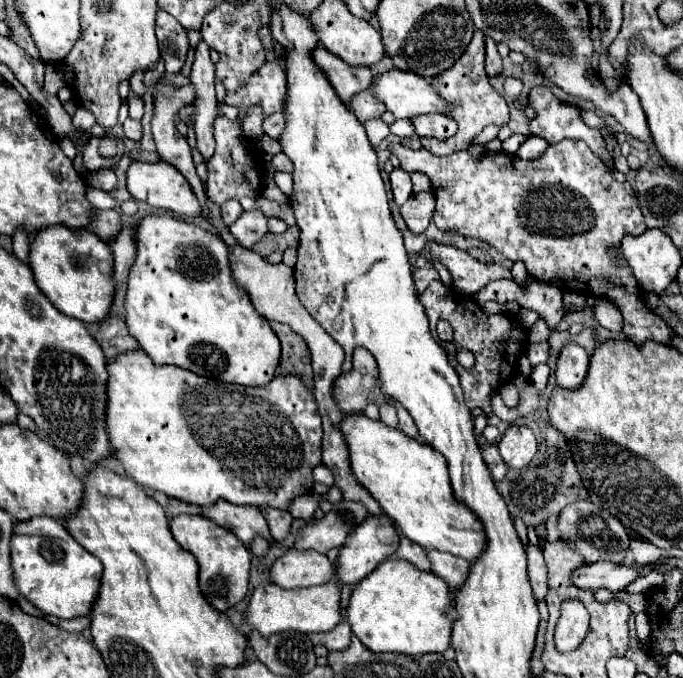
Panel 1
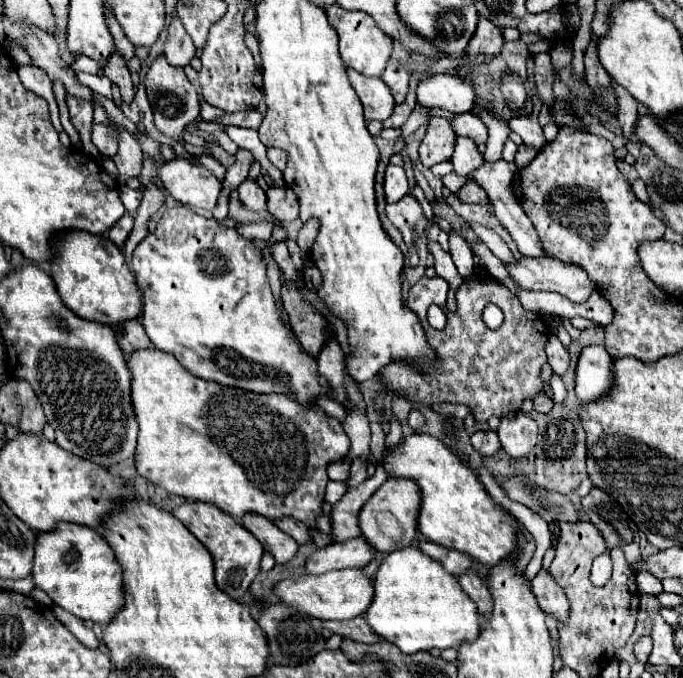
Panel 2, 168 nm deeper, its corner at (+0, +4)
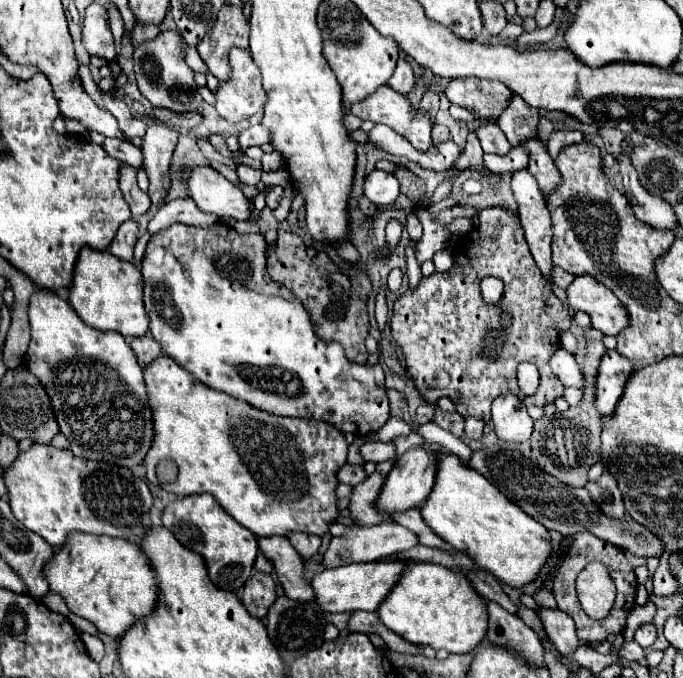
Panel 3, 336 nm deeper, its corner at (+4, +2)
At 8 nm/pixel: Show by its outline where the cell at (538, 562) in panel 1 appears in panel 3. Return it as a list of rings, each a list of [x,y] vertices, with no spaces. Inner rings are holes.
[[[541,608],[539,616],[541,616],[541,622],[547,630],[547,636],[555,642],[557,650],[565,658],[579,648],[579,638],[577,638],[577,632],[575,632],[575,624],[569,616],[565,616],[565,612]]]

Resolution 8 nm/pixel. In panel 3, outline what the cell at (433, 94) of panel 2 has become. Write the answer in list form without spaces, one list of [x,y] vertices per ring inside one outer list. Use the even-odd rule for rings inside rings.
[[[457,78],[451,80],[445,88],[449,102],[459,104],[475,116],[493,116],[499,118],[501,112],[509,106],[513,92],[501,82],[481,80],[481,78]]]

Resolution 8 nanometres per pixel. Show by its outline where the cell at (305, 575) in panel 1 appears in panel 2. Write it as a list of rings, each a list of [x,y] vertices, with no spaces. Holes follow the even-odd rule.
[[[353,538],[341,544],[329,544],[325,548],[315,550],[307,562],[307,574],[325,574],[329,570],[343,570],[343,568],[359,568],[365,566],[373,558],[373,550],[363,538]]]

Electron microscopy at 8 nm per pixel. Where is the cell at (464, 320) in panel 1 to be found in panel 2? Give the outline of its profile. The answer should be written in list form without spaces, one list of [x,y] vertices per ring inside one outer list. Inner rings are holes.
[[[423,276],[405,298],[405,306],[413,310],[423,322],[427,338],[437,350],[439,366],[427,376],[421,376],[411,366],[403,362],[393,362],[379,372],[379,380],[385,384],[385,388],[393,390],[397,396],[403,396],[413,404],[425,406],[433,406],[439,402],[465,404],[473,410],[477,422],[487,422],[491,416],[501,418],[503,404],[505,416],[517,412],[525,398],[533,398],[543,390],[539,370],[547,362],[545,342],[549,336],[543,318],[533,312],[527,312],[521,306],[519,298],[511,294],[509,288],[491,284],[485,276],[477,276],[473,282],[463,282],[463,286],[455,292],[457,300],[455,312],[447,310],[447,292],[449,284],[443,278]],[[489,302],[497,304],[505,314],[503,326],[493,332],[485,326],[481,318],[483,308]],[[431,304],[437,304],[447,314],[445,330],[435,330],[427,322],[427,308]]]

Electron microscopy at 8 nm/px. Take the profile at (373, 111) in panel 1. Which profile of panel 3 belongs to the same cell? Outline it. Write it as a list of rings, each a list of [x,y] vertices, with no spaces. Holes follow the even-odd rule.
[[[399,60],[397,62],[397,68],[395,68],[395,72],[393,72],[393,76],[389,78],[387,84],[393,90],[397,90],[397,92],[407,94],[413,88],[413,84],[415,84],[415,74],[413,74],[411,64],[407,60]]]

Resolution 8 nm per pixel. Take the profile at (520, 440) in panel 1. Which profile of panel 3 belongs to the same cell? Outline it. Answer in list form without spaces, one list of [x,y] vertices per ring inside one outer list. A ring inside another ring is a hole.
[[[501,394],[493,402],[493,424],[501,440],[525,442],[533,432],[527,406],[515,394]]]

